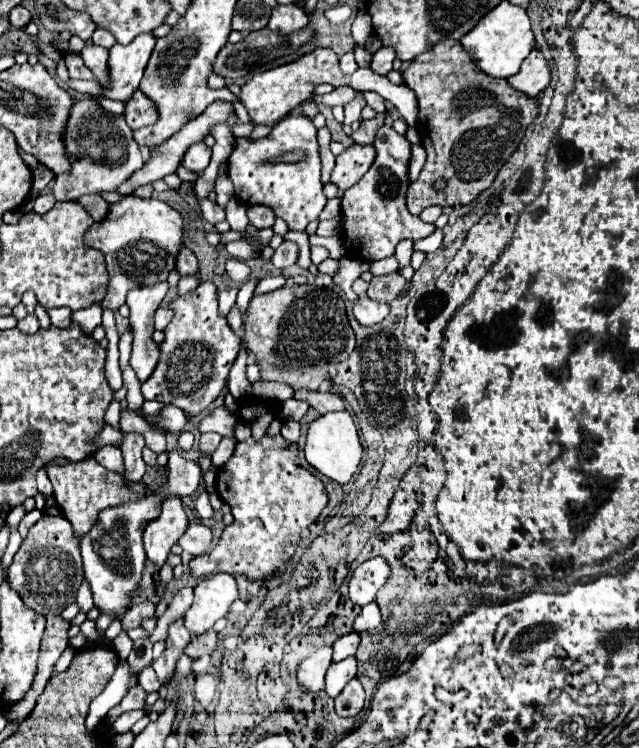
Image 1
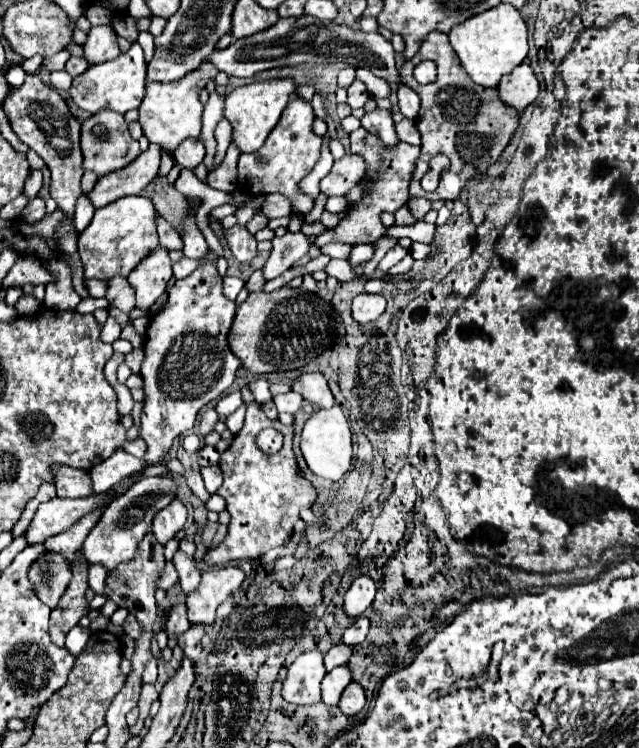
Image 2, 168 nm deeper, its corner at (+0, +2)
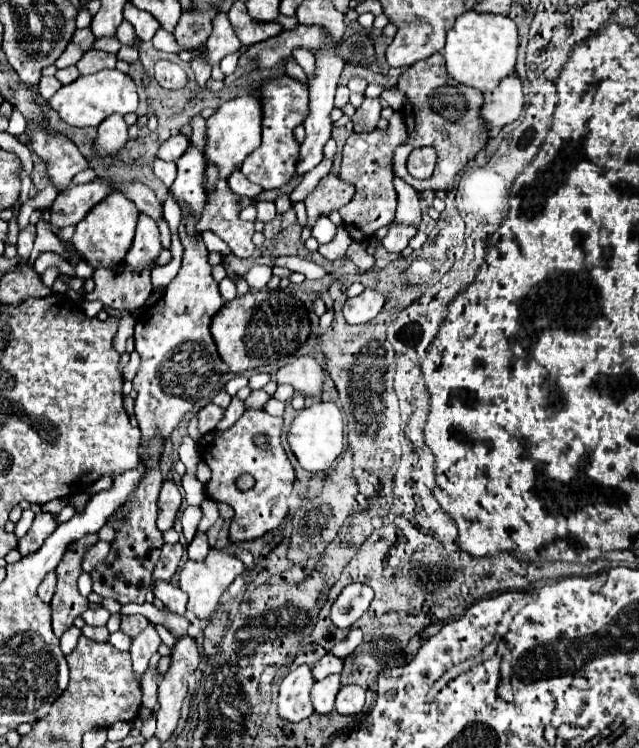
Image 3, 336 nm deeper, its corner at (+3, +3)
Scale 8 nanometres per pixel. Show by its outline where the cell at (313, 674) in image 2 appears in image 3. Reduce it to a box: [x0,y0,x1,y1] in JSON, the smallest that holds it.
[279,665,315,721]

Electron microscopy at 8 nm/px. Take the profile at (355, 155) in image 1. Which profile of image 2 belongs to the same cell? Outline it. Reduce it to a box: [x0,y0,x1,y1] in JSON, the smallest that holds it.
[320,154,364,196]

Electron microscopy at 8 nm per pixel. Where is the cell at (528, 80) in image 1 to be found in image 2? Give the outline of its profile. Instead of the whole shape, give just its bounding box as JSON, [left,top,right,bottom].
[498,64,538,112]

